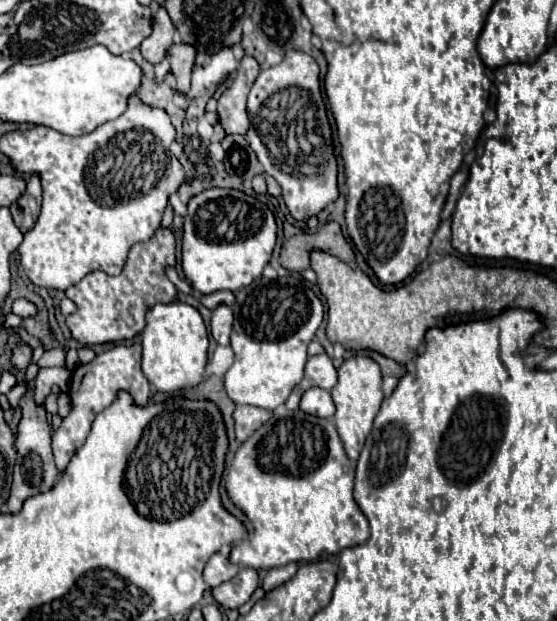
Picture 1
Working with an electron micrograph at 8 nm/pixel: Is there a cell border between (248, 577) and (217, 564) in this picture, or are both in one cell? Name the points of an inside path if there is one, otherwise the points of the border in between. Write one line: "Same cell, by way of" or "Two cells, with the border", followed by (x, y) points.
Two cells, with the border (209, 590), (235, 577), (241, 568)

